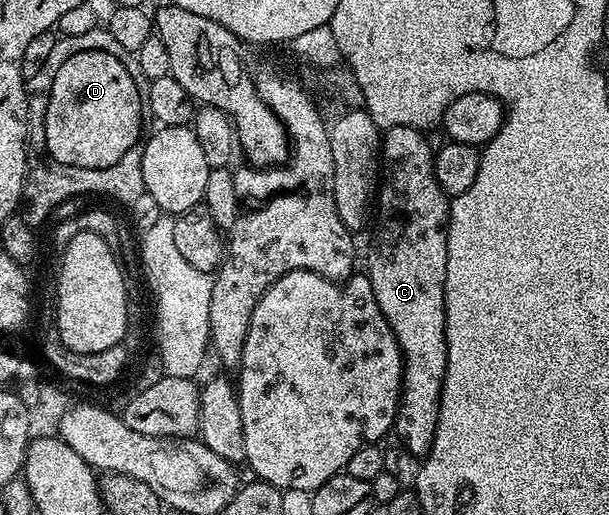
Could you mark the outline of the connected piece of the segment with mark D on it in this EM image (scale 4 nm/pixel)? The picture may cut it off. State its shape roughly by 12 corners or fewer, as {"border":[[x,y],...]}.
{"border":[[74,54],[45,104],[45,151],[112,166],[139,143],[140,94],[112,54]]}

